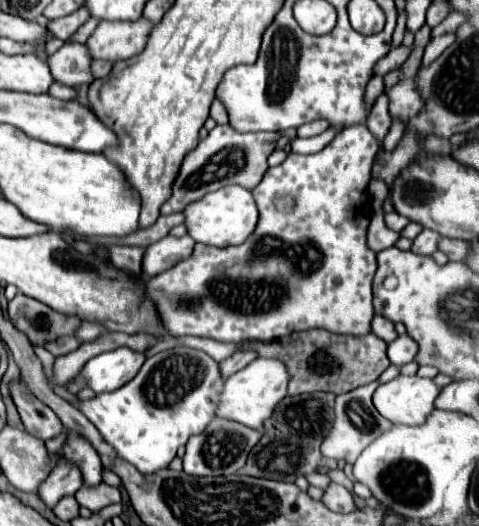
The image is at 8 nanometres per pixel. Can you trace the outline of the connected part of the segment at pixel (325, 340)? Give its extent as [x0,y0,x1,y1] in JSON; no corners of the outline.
[242,328,390,396]

